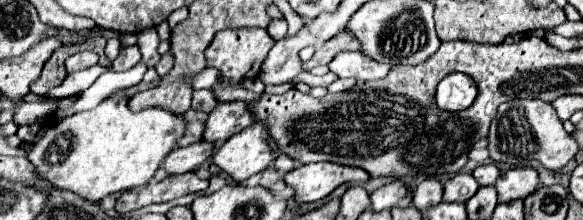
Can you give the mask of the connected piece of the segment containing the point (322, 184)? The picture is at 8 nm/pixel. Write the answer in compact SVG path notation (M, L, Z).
M313 162L293 168L283 176L283 182L295 190L293 200L299 204L321 200L329 196L343 182L353 182L353 180L365 182L369 180L369 174L353 166L341 166L333 162Z

